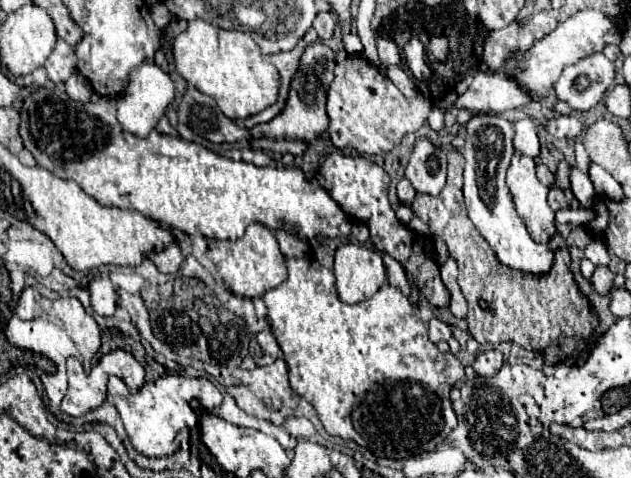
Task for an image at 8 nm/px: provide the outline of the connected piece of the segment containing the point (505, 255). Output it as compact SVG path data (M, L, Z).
M482 113L482 115L472 115L472 119L468 121L466 147L464 147L464 159L466 159L464 201L466 201L468 217L472 219L480 235L496 251L496 257L502 265L528 273L548 273L552 265L554 249L566 245L566 241L556 233L546 245L534 243L526 231L524 221L516 213L510 189L506 187L506 171L514 153L512 139L514 139L514 125L504 117L498 119L498 115Z

